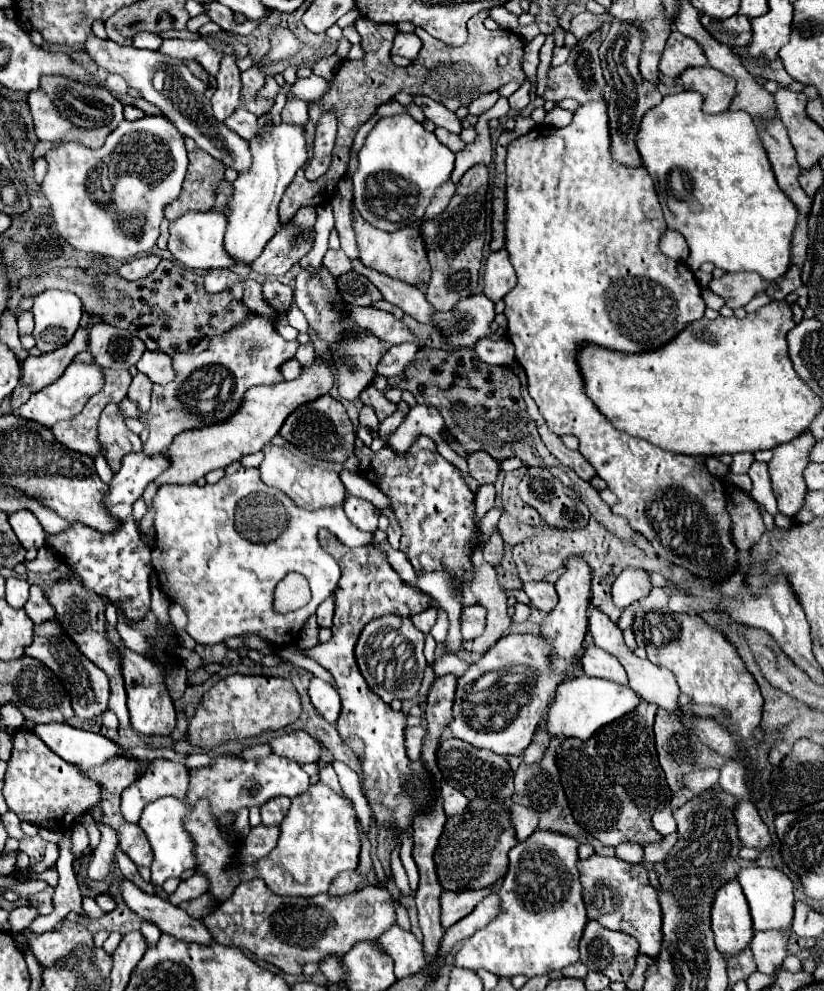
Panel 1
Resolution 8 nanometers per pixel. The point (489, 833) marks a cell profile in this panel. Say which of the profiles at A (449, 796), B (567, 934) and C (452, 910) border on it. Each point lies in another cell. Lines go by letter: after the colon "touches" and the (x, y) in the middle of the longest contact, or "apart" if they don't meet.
A: touches (460, 813)
B: touches (508, 864)
C: touches (469, 889)

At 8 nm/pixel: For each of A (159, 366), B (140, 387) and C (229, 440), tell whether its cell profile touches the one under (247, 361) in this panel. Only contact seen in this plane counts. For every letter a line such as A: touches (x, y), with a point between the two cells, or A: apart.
A: touches (174, 374)
B: touches (149, 399)
C: touches (227, 418)

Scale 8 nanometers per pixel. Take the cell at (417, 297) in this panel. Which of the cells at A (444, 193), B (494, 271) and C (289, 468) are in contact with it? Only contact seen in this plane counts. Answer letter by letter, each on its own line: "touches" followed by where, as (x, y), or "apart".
A: apart
B: apart
C: apart

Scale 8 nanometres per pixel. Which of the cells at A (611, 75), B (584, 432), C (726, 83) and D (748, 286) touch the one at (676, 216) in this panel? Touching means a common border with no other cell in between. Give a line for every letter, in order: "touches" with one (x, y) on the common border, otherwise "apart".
A: touches (638, 131)
B: touches (657, 194)
C: touches (703, 102)
D: touches (754, 272)

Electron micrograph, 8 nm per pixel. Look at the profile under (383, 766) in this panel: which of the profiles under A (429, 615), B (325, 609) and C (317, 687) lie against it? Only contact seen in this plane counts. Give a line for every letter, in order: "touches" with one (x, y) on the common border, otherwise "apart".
A: touches (420, 612)
B: touches (334, 610)
C: touches (340, 700)

